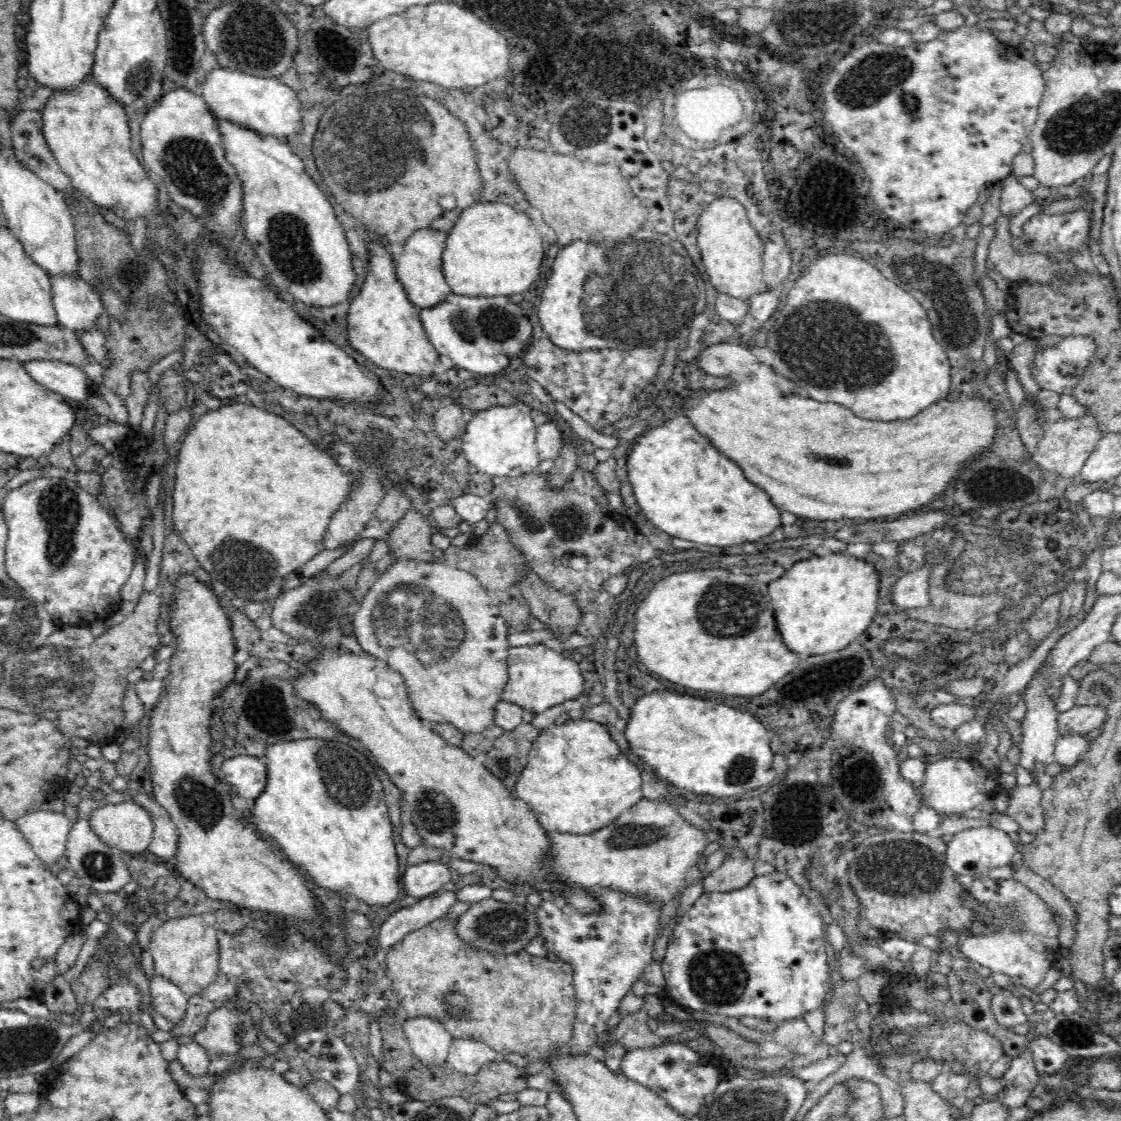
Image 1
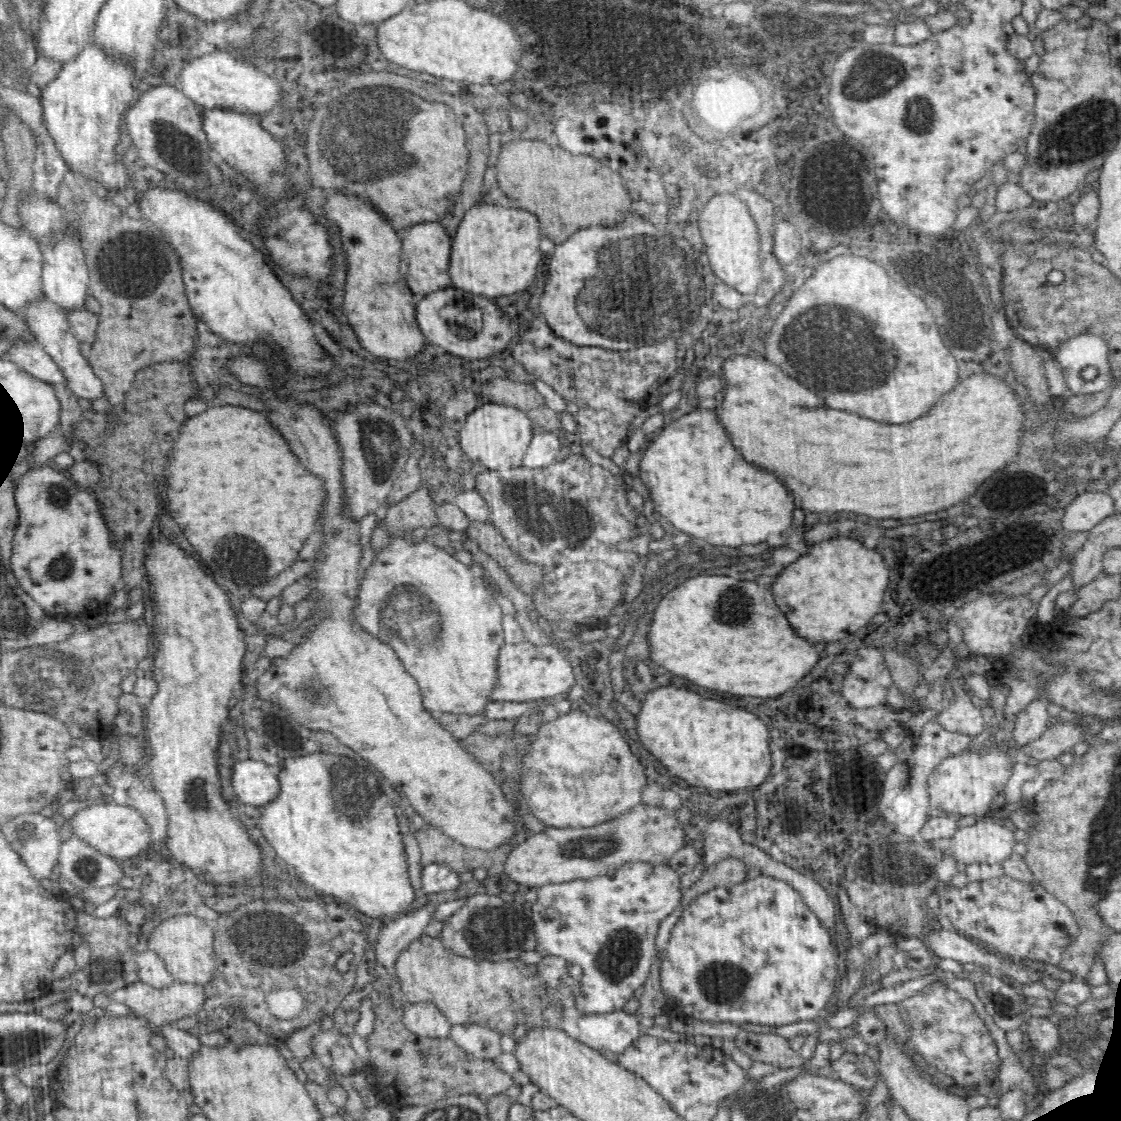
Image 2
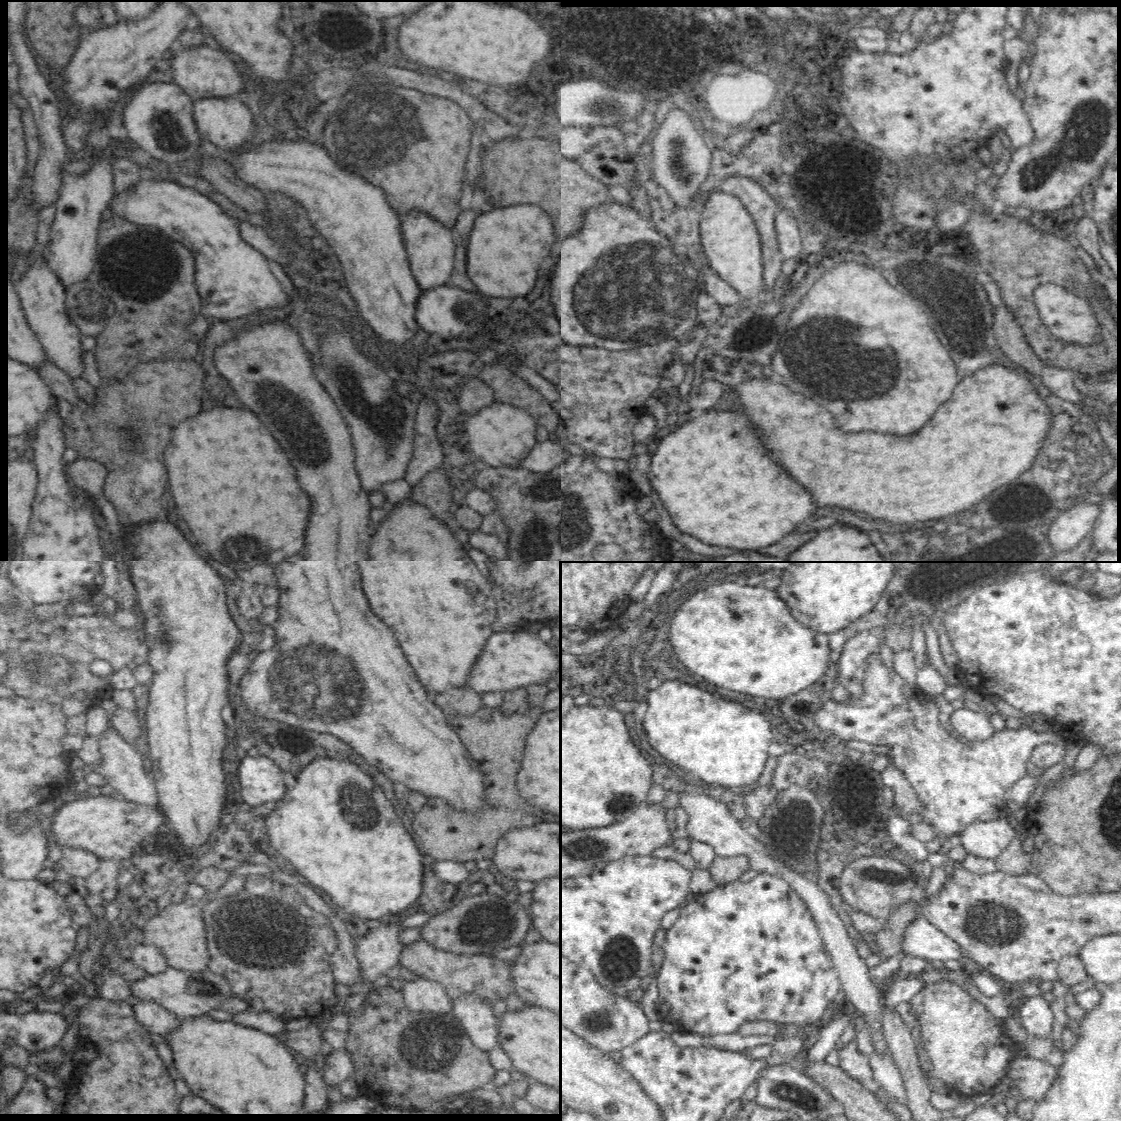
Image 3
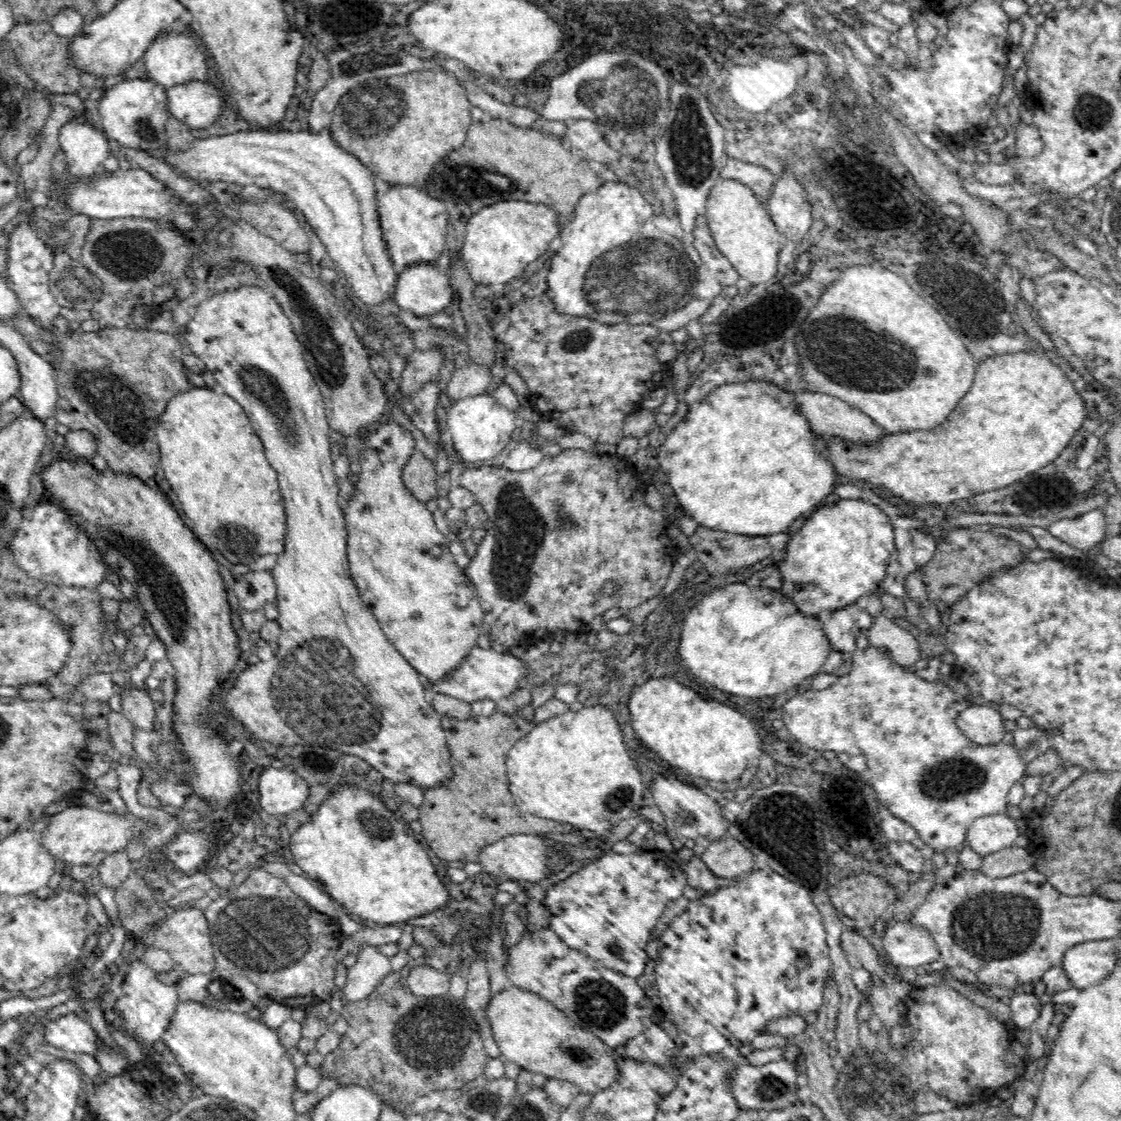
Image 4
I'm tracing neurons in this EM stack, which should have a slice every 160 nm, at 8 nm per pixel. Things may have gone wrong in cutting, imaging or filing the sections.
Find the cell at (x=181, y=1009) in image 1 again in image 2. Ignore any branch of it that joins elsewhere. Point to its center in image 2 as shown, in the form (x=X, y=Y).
(x=153, y=971)

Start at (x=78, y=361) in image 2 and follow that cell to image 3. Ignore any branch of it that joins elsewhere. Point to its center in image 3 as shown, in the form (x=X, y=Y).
(x=43, y=297)

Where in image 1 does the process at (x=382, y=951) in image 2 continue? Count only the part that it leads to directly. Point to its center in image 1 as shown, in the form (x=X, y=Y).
(x=394, y=930)

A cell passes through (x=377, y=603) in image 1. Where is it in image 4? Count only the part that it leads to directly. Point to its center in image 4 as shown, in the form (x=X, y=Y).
(x=403, y=566)

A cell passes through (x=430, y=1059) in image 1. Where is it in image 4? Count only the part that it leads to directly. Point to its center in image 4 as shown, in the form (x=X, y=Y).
(x=425, y=981)

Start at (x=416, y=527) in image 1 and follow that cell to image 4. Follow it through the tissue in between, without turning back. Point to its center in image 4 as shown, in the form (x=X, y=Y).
(x=421, y=476)

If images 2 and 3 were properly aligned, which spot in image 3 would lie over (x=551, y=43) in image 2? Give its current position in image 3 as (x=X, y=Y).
(x=559, y=45)

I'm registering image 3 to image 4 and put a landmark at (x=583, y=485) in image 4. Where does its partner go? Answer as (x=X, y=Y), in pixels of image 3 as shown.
(x=591, y=494)

